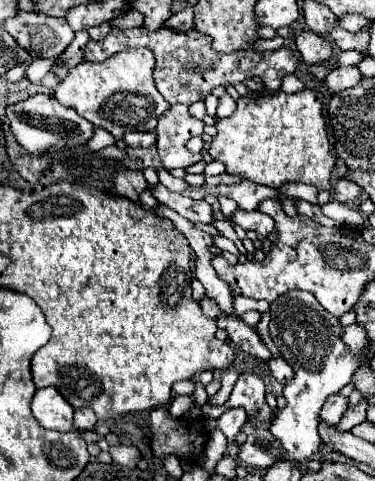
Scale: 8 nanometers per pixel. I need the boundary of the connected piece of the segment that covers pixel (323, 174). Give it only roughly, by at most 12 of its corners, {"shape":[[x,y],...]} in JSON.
{"shape":[[311,89],[241,97],[209,145],[227,173],[331,189]]}

